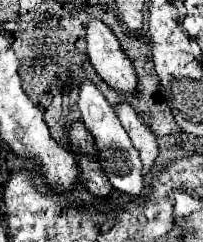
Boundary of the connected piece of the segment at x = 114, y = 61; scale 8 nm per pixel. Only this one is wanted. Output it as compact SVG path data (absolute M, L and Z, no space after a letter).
M92 20L86 26L86 44L88 58L100 78L122 94L134 94L138 86L136 70L132 60L122 52L112 30L104 22Z

